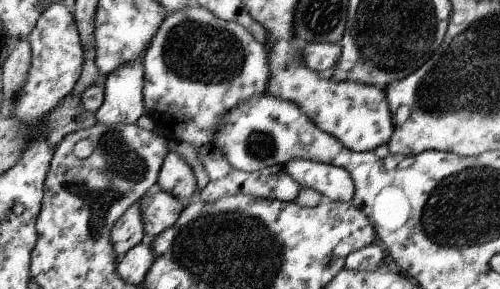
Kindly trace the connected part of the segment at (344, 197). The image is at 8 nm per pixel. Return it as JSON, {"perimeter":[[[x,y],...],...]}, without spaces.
{"perimeter":[[[292,159],[286,165],[300,188],[313,189],[330,201],[349,203],[354,198],[354,181],[343,167],[326,165],[309,159]]]}

